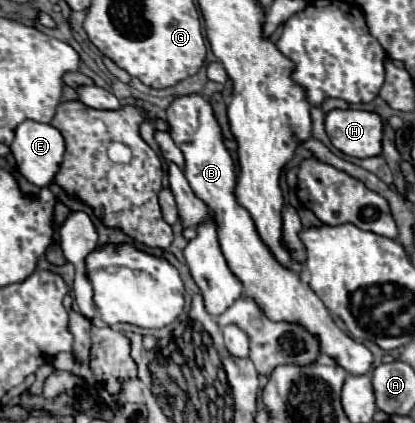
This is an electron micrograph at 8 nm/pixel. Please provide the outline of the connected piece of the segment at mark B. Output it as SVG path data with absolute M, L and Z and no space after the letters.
M200 94L180 96L176 98L170 108L166 110L168 124L170 124L170 136L176 142L176 146L182 150L186 158L184 174L190 184L190 188L208 204L212 220L216 220L218 240L220 248L224 252L224 258L230 266L230 270L240 278L240 282L246 288L246 294L258 302L258 306L264 310L264 314L278 322L298 322L304 324L314 336L318 336L322 352L332 356L338 366L348 370L350 374L366 374L372 364L370 350L352 340L348 334L344 334L332 320L330 312L322 304L322 300L310 290L310 286L300 280L298 274L290 272L288 268L280 266L272 252L266 248L266 244L260 240L256 226L250 218L250 214L236 202L234 198L234 184L236 184L236 168L234 160L228 154L224 146L224 138L220 132L220 126L214 118L210 102Z

